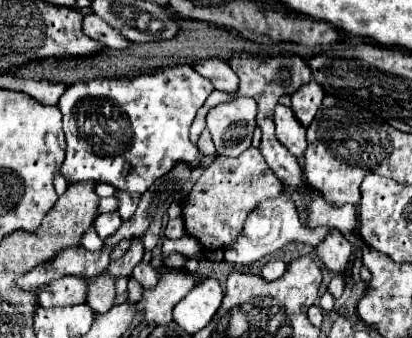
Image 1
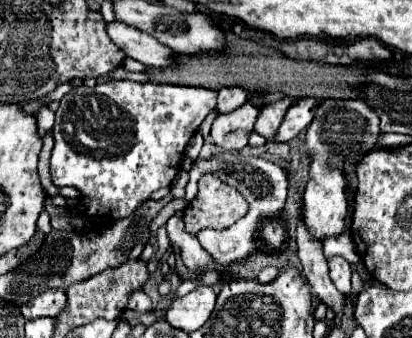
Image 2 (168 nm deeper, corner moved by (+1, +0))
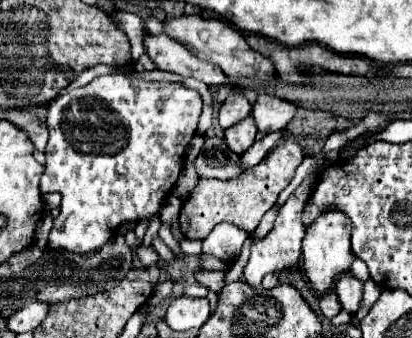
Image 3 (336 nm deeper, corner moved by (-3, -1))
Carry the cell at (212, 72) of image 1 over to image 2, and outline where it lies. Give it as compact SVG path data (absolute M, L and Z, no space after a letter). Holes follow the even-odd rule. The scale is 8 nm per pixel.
M221 87L219 91L219 101L217 101L217 111L219 113L229 113L237 107L241 107L247 101L247 91L241 87Z

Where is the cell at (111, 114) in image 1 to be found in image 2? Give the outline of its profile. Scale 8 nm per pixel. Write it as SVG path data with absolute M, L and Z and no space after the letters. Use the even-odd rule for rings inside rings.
M109 81L95 87L77 87L69 91L55 113L55 147L51 153L51 177L59 187L71 185L81 191L81 202L66 209L64 217L51 218L53 229L73 231L71 217L77 215L89 221L89 225L104 225L113 219L129 217L137 205L151 197L161 187L169 187L179 173L179 161L185 155L185 147L191 135L197 133L203 119L215 109L217 91L205 87L181 87L137 81Z

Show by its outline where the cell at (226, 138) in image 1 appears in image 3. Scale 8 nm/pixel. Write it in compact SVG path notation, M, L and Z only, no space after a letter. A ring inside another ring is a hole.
M247 116L239 124L225 130L225 142L231 152L243 154L255 142L255 134L257 134L257 128L253 122L253 116Z

